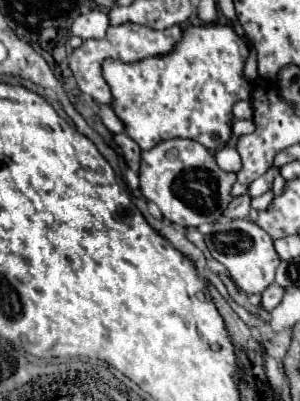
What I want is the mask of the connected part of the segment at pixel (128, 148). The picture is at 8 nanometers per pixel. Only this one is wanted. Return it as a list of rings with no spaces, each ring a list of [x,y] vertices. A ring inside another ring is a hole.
[[[124,132],[122,134],[112,134],[112,136],[114,136],[114,142],[118,144],[118,148],[122,150],[122,156],[124,156],[126,164],[130,166],[130,170],[138,172],[138,166],[140,166],[140,148],[138,148],[138,144],[132,138],[128,138]]]

